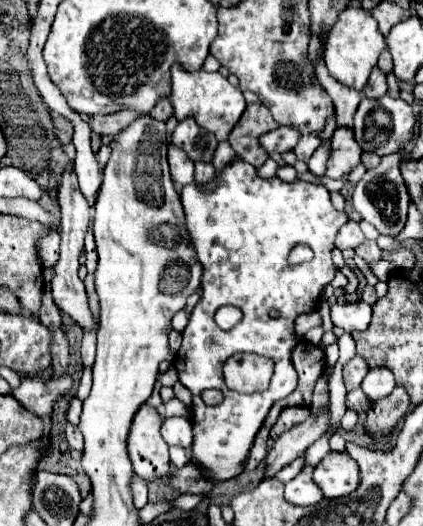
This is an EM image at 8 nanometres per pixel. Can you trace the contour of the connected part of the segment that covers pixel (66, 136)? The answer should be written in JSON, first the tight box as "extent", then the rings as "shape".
{"extent":[54,116,74,144],"shape":[[[58,116],[58,118],[54,118],[54,128],[56,128],[56,138],[58,138],[62,144],[72,142],[72,134],[74,134],[72,122],[68,122],[64,116]]]}

